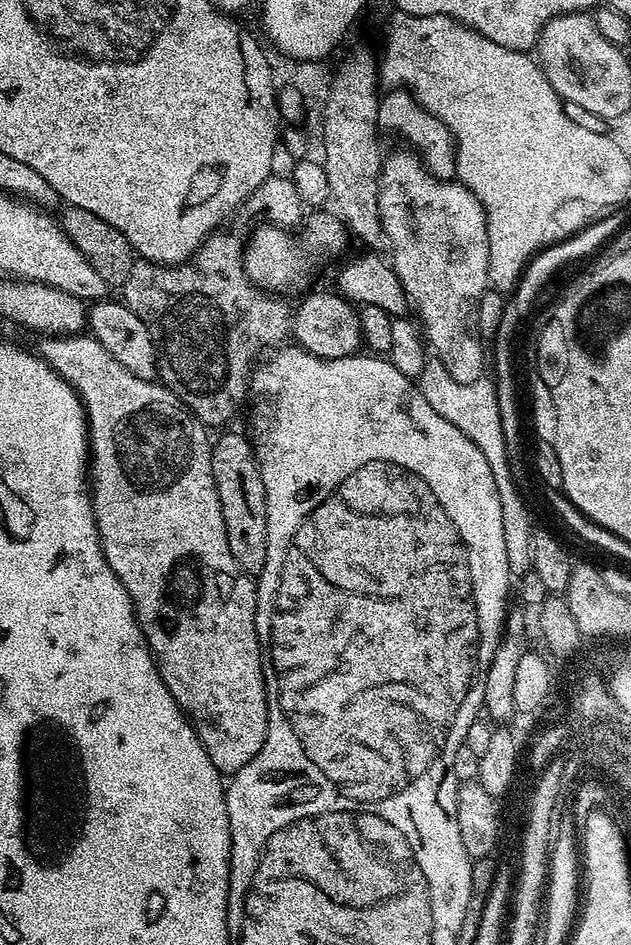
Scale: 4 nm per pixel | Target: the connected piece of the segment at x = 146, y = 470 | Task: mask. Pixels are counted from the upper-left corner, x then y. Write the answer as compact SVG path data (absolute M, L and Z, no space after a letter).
M91 334L78 336L49 336L39 341L38 355L47 362L59 376L72 387L84 404L84 413L88 415L88 439L90 441L90 491L92 509L96 512L96 525L100 535L100 545L104 551L106 562L110 566L130 594L132 605L136 611L136 621L140 624L142 634L146 638L152 657L156 660L156 669L160 672L162 682L166 682L166 690L178 702L184 715L198 734L206 754L210 754L210 762L221 774L234 774L262 750L262 742L266 742L268 733L268 701L270 689L264 680L264 662L260 655L260 640L256 637L256 585L257 581L249 573L242 571L238 562L234 562L234 554L230 554L230 542L226 538L226 522L222 518L222 502L218 498L218 490L214 482L212 469L213 441L208 440L209 429L197 416L185 406L173 392L156 380L134 378L126 366L118 366L118 362Z

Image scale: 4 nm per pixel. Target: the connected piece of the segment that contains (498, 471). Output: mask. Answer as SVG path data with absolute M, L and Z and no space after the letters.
M430 358L423 367L422 374L416 378L416 385L426 402L442 418L453 422L480 450L493 471L494 484L497 487L499 502L502 507L502 528L505 535L507 564L514 578L524 576L532 567L532 537L534 525L530 512L520 494L519 485L510 474L506 458L505 434L502 432L501 407L498 406L495 381L488 376L476 379L470 384L459 384L451 378L445 364Z

